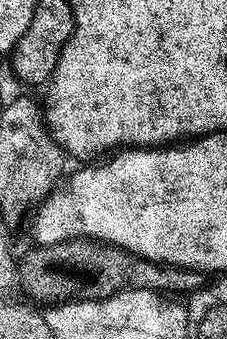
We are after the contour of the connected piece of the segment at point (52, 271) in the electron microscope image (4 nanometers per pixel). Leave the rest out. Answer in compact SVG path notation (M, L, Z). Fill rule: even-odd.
M83 237L31 250L25 253L24 260L19 260L18 278L21 292L26 293L27 298L36 305L55 305L78 299L109 299L120 291L132 289L175 293L177 296L187 297L206 283L201 272L165 267L142 258L135 251L124 251L110 243Z

